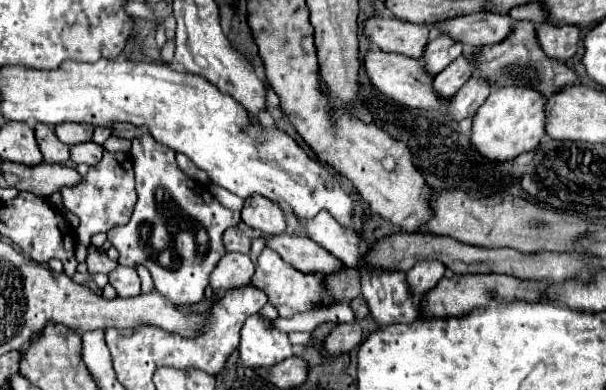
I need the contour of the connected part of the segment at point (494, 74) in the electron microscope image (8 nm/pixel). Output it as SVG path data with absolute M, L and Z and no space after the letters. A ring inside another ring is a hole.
M517 22L515 32L511 32L507 40L481 48L481 58L477 58L475 76L483 76L483 80L493 86L531 86L541 90L545 96L553 96L567 86L581 84L581 78L575 74L575 70L571 70L559 60L549 58L541 50L533 22Z

